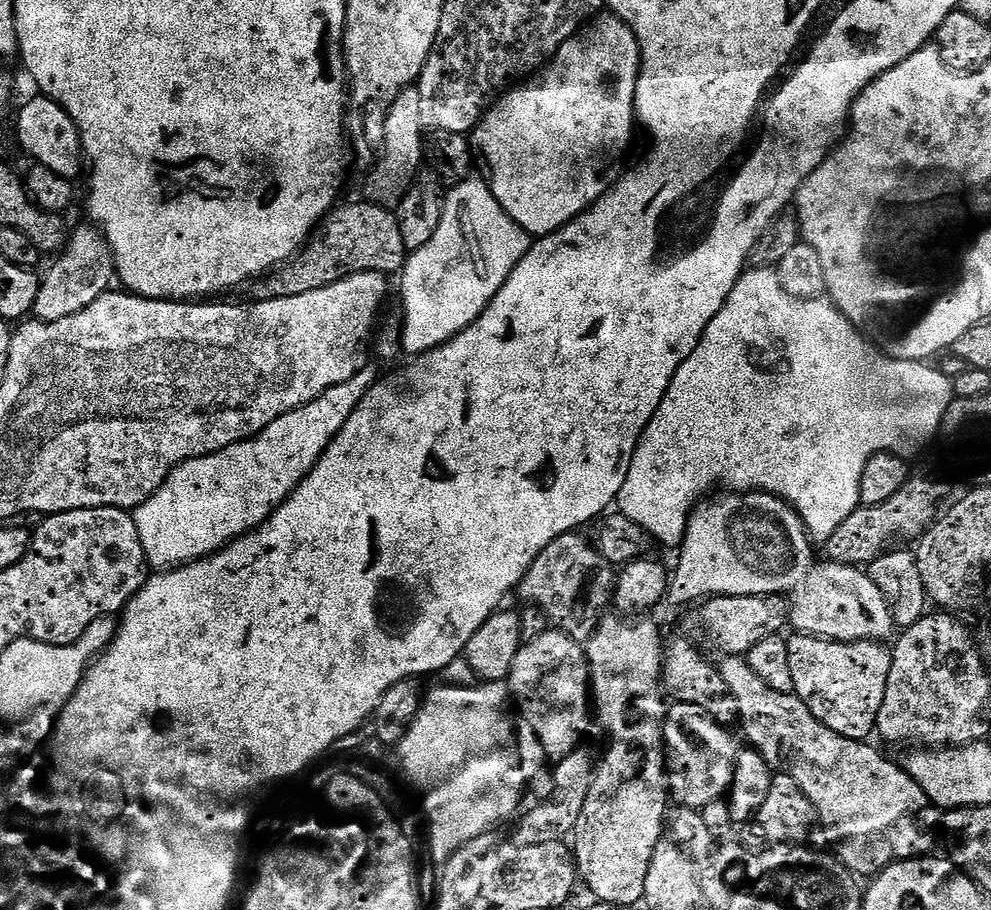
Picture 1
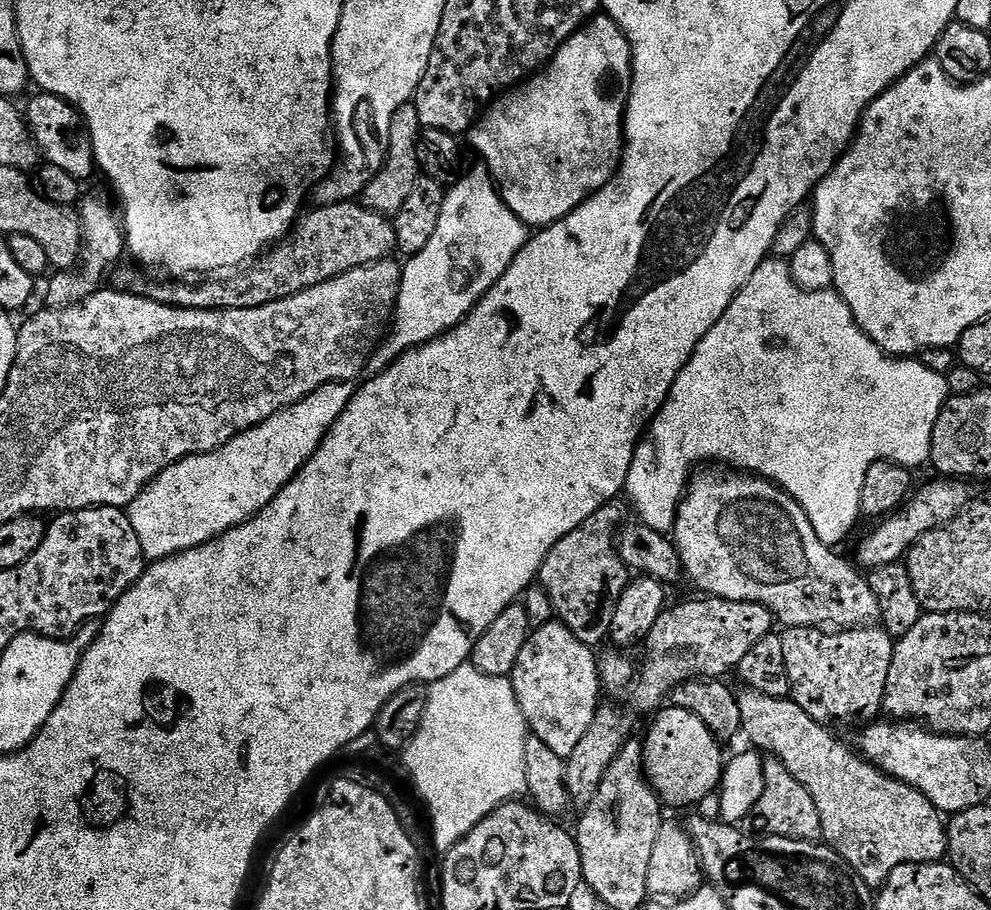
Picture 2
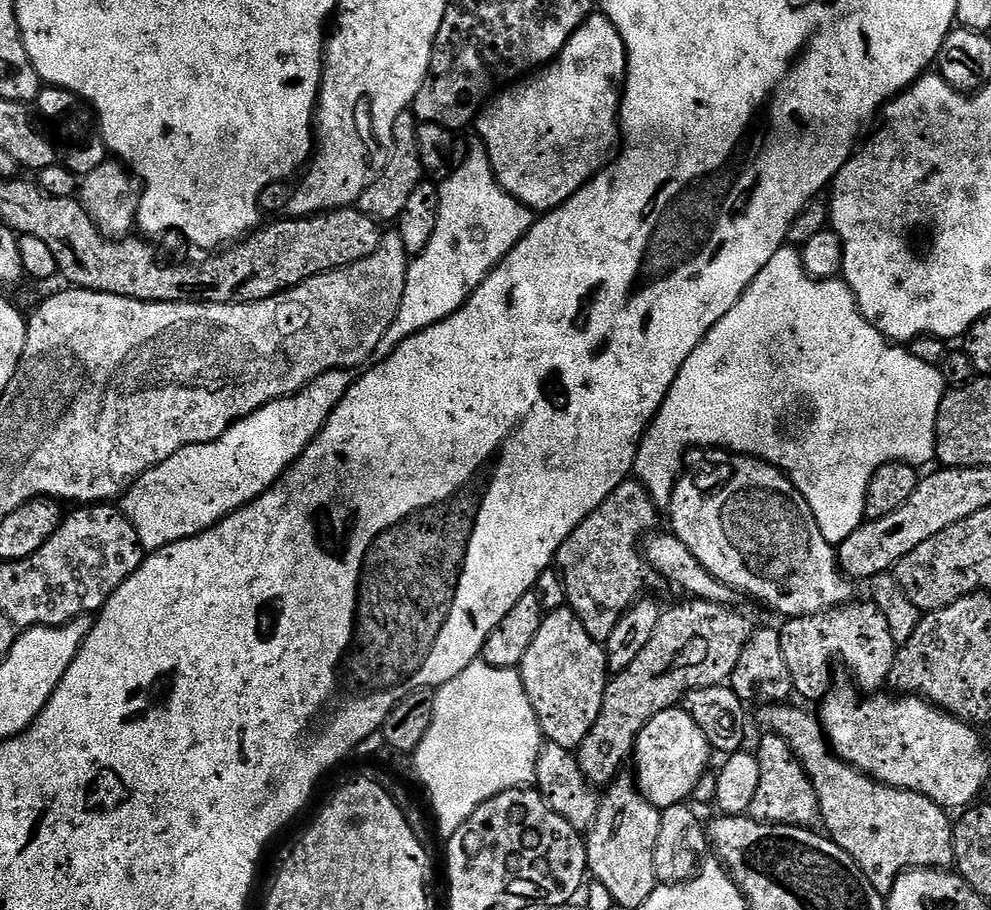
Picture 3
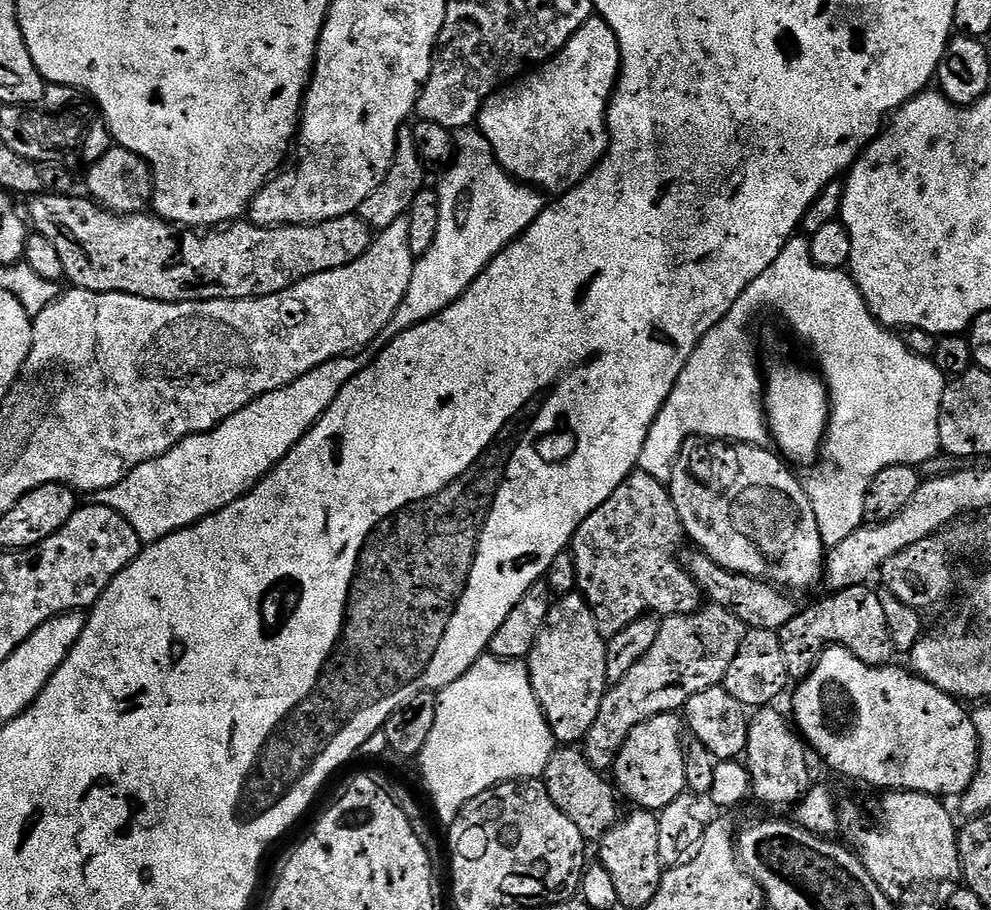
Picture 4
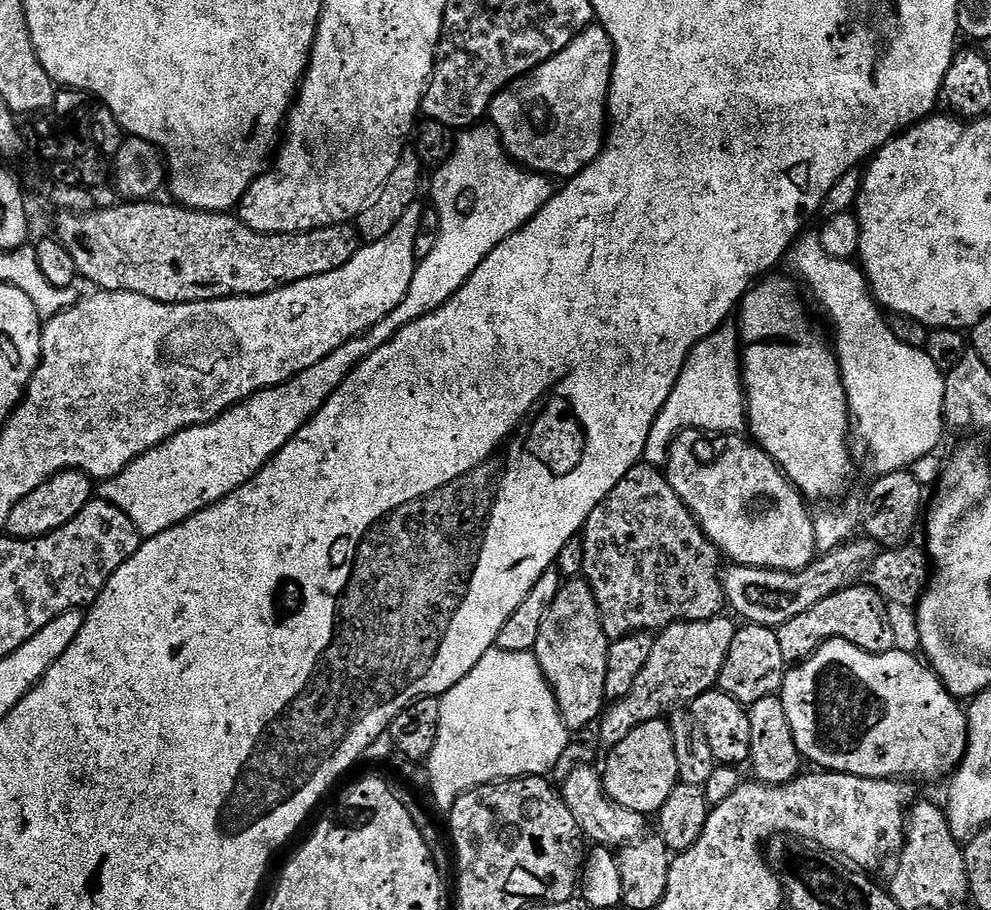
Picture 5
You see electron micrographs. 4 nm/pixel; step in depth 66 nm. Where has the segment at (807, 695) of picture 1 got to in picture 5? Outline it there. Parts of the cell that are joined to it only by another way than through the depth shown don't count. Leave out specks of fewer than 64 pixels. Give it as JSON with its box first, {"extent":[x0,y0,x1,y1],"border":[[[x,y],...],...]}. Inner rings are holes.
{"extent":[776,582,894,665],"border":[[[864,582],[843,588],[838,594],[830,594],[830,598],[822,598],[818,606],[810,606],[806,614],[798,614],[798,618],[790,618],[790,622],[776,629],[785,665],[802,663],[818,650],[820,644],[828,640],[854,642],[854,646],[867,652],[893,651],[894,634],[890,627],[888,605],[887,600],[883,600]]]}

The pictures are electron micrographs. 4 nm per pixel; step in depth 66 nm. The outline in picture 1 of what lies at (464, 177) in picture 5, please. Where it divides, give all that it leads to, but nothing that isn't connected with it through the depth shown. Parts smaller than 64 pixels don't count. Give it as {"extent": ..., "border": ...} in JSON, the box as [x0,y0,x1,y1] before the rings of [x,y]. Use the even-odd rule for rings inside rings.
{"extent":[135,178,534,570],"border":[[[469,178],[464,180],[449,191],[452,193],[447,193],[447,195],[444,196],[442,218],[440,219],[438,230],[434,230],[434,238],[430,238],[430,242],[426,242],[426,246],[422,246],[417,252],[411,253],[408,257],[408,261],[404,264],[403,272],[399,273],[400,300],[404,303],[401,346],[405,357],[408,355],[408,358],[415,358],[422,355],[423,352],[434,350],[438,346],[442,346],[447,340],[453,340],[462,330],[466,330],[466,326],[470,326],[487,310],[490,306],[490,302],[494,298],[494,294],[498,294],[498,290],[502,290],[506,278],[510,278],[510,274],[514,274],[514,266],[518,266],[518,262],[522,262],[522,258],[528,253],[529,248],[531,248],[534,243],[533,237],[529,236],[526,230],[522,230],[522,226],[518,226],[518,222],[514,222],[510,218],[510,214],[506,214],[506,210],[502,210],[502,206],[494,198],[494,194],[490,190],[487,179],[476,179],[477,178]],[[369,362],[364,365],[354,378],[346,378],[346,382],[338,382],[338,386],[330,386],[314,402],[302,405],[298,410],[282,414],[266,430],[249,440],[226,446],[209,456],[194,458],[178,465],[162,482],[162,486],[146,502],[135,508],[138,538],[142,538],[142,548],[147,555],[148,564],[154,570],[167,570],[182,564],[193,564],[204,556],[213,556],[218,549],[254,531],[274,514],[282,502],[290,498],[290,494],[310,474],[310,470],[322,458],[322,454],[334,442],[334,438],[346,426],[346,418],[354,414],[354,406],[366,398],[366,394],[381,379],[382,372]]]}

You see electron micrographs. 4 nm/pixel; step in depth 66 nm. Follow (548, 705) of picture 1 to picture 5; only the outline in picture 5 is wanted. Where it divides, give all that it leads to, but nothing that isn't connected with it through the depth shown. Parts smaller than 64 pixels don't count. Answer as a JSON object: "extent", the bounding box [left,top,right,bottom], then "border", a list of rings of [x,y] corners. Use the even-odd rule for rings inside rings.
{"extent":[534,578,609,730],"border":[[[583,578],[564,580],[558,590],[558,598],[554,598],[554,606],[550,606],[550,611],[542,621],[542,631],[538,633],[534,651],[538,666],[542,666],[542,674],[548,679],[548,685],[556,695],[556,705],[562,722],[569,730],[584,728],[587,724],[595,725],[606,707],[604,691],[609,643],[607,634],[602,630],[598,602],[594,602],[594,590],[590,590],[588,581]]]}

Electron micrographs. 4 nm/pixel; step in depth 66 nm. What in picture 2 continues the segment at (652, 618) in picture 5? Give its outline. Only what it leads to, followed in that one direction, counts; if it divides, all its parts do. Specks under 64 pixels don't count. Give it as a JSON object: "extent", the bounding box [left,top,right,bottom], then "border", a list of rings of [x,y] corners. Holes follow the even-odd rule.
{"extent":[539,502,630,646],"border":[[[620,502],[604,504],[582,526],[570,530],[557,542],[540,567],[539,587],[550,598],[556,620],[565,624],[578,642],[599,646],[609,639],[612,631],[612,610],[622,590],[628,585],[630,570],[616,552],[614,537],[625,523]]]}

